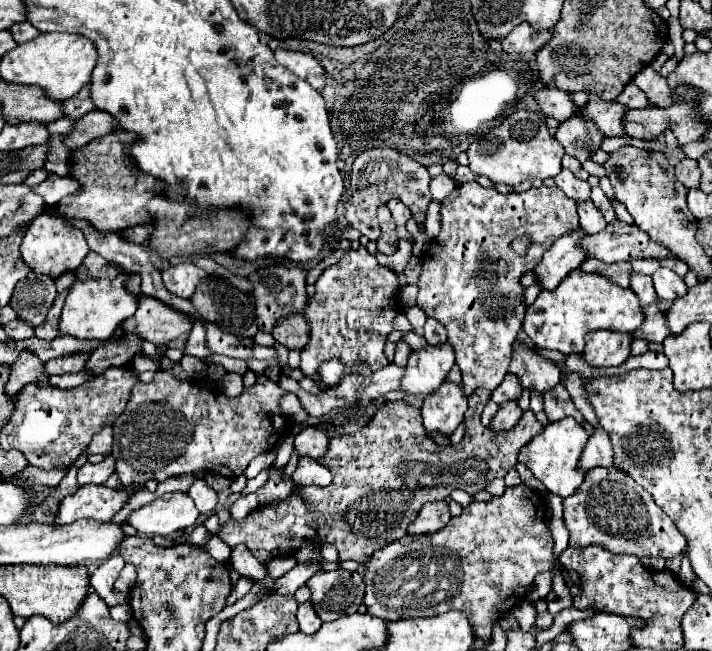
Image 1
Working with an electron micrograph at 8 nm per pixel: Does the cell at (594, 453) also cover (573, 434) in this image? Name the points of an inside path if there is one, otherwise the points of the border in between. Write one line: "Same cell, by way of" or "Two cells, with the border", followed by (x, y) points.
Two cells, with the border (587, 471), (579, 464), (579, 462), (589, 437)

